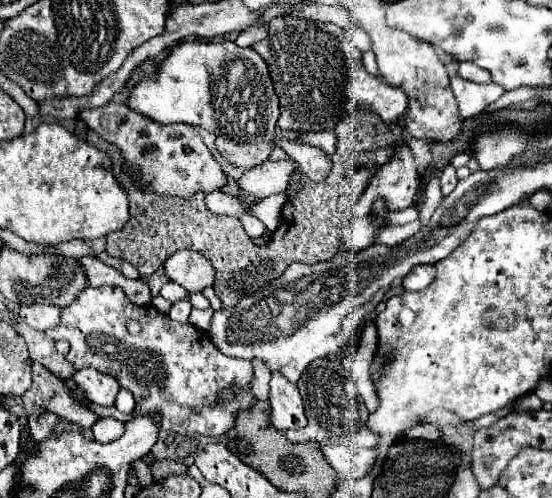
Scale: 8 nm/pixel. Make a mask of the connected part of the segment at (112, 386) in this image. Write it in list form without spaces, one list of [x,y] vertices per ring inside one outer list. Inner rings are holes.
[[[80,369],[72,375],[72,379],[84,391],[88,401],[98,403],[102,407],[112,407],[120,391],[120,385],[114,377],[98,373],[96,369]]]

